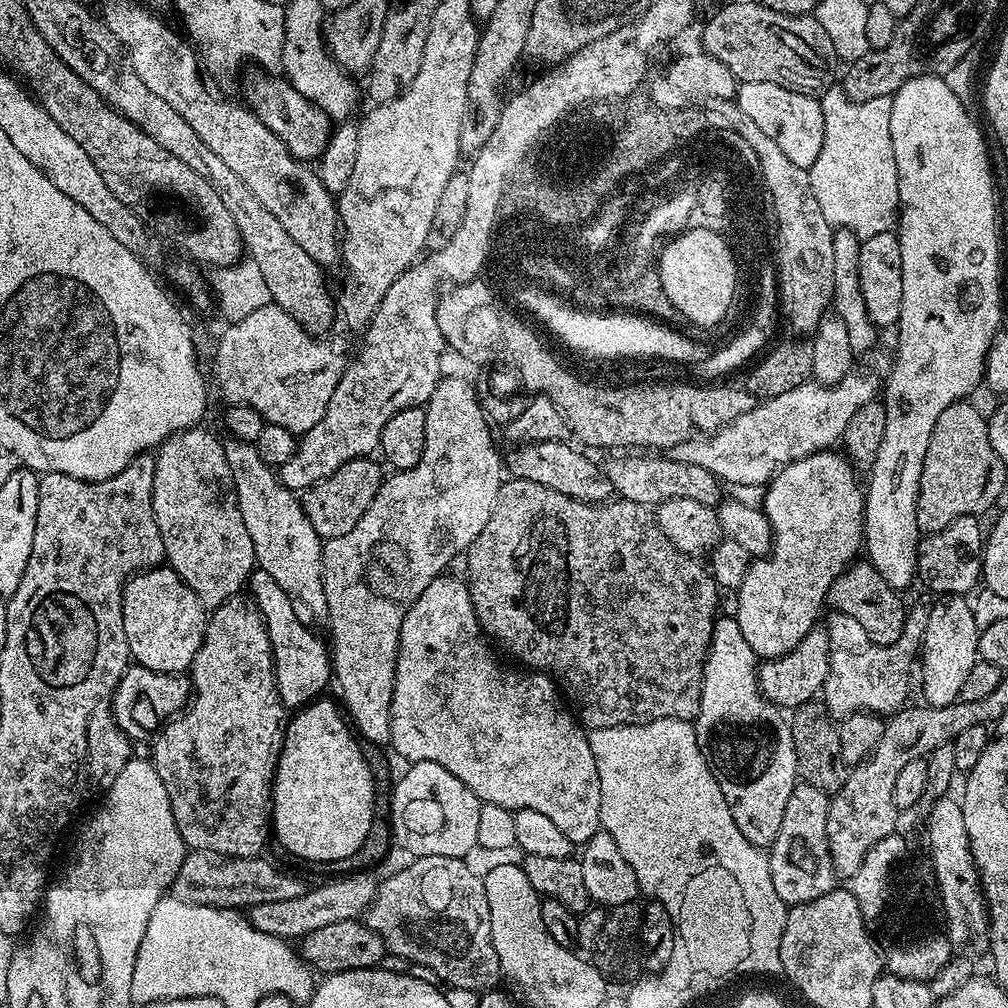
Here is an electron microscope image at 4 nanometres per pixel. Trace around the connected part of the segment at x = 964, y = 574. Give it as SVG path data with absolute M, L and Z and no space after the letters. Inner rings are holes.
M972 514L959 516L950 522L950 526L927 533L921 539L916 549L916 571L930 591L944 592L940 594L948 596L964 596L981 583L986 532L985 529L980 529L976 520L979 519Z

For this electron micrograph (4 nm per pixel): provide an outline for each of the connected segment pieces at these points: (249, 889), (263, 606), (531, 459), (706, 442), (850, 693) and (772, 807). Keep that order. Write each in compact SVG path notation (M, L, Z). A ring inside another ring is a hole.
M189 851L172 880L171 899L194 906L251 910L266 902L286 902L286 898L296 898L305 892L306 884L298 877L275 868L264 859L260 856L220 856L216 852Z
M257 567L246 584L249 589L252 587L252 596L256 599L254 607L264 620L272 642L272 660L276 663L276 689L281 702L288 710L296 710L313 703L323 693L320 691L327 686L328 680L330 684L334 676L325 641L323 644L311 632L313 629L301 622L298 614L294 614L294 606L286 590L282 590L282 586L278 586L278 582L274 582L274 578L266 574L266 570Z
M543 440L537 444L523 445L519 449L520 453L512 460L511 475L517 480L529 480L542 486L550 486L550 490L558 490L558 494L584 500L587 504L607 501L613 495L613 491L603 467L599 463L596 465L587 456L587 451L579 447L571 448L570 445L571 443L562 440Z
M853 370L846 378L842 378L836 384L825 384L823 382L809 382L802 386L796 386L794 390L788 390L786 394L765 399L757 403L746 414L738 414L728 424L717 428L715 432L705 435L703 438L689 438L683 444L677 444L674 449L675 459L682 462L696 463L705 467L723 482L729 484L760 484L767 485L768 481L781 472L788 464L795 460L806 458L815 452L823 452L831 449L832 444L843 437L846 430L846 422L862 410L862 406L873 403L878 396L878 380L867 376L864 372Z
M916 604L907 609L904 632L893 644L869 646L857 652L833 651L828 658L828 677L822 689L822 703L829 713L843 718L855 712L874 712L888 718L905 707L909 703L908 683L912 676L914 680L914 665L922 648L927 621L928 608Z
M721 615L716 621L716 629L712 631L712 644L708 647L708 657L704 663L700 713L695 718L694 727L698 742L722 790L722 798L726 798L726 806L730 806L734 826L742 830L746 840L755 848L768 850L778 838L778 830L782 830L782 814L786 814L786 802L790 799L790 790L794 790L798 783L798 773L789 721L781 709L761 694L760 684L756 681L757 667L757 654L750 650L750 642L742 638L735 615Z

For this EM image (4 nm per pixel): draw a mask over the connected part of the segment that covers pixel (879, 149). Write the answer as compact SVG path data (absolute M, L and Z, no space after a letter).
M836 86L822 96L820 104L825 118L824 145L817 161L807 169L807 174L811 179L811 192L818 198L818 206L822 206L822 214L826 214L829 224L837 229L850 231L857 238L893 231L898 220L900 191L894 162L894 146L888 148L891 99L883 96L869 100L851 100L843 87Z

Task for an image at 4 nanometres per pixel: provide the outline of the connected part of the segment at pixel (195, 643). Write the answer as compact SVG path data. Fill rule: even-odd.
M161 566L136 573L124 588L124 629L135 663L155 672L184 674L204 641L204 603L173 568Z

